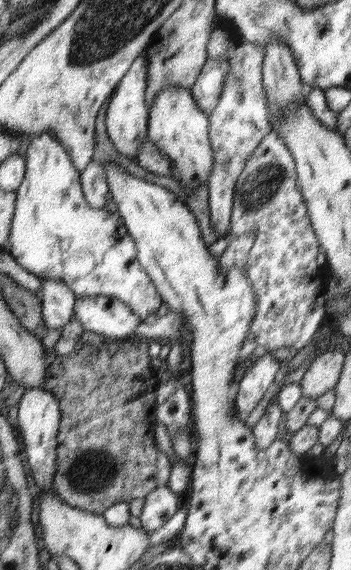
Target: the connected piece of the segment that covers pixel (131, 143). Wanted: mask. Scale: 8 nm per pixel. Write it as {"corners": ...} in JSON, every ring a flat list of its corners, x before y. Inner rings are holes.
{"corners":[[139,55,130,70,120,79,113,88,110,102,106,110,106,133,113,147,120,154,126,155,130,160,135,160,140,144,148,142,149,108,145,103,145,88,147,81,146,58]]}

